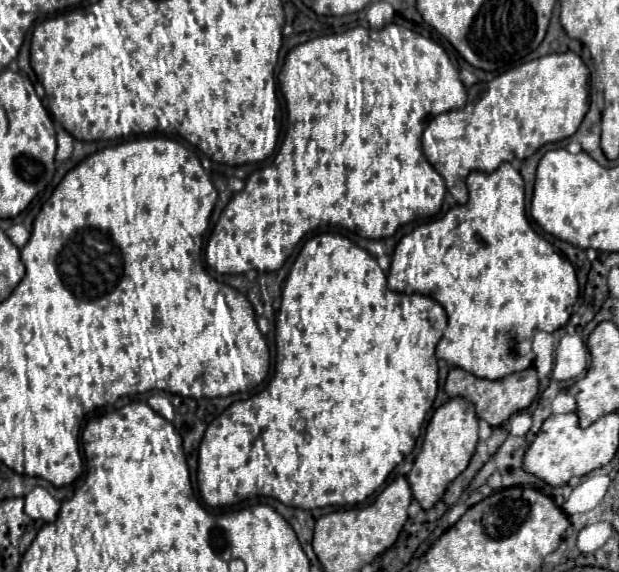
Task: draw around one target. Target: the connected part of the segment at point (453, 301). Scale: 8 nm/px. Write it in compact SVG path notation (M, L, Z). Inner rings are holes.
M503 163L499 169L495 169L491 175L489 173L471 173L467 177L467 187L469 187L469 201L465 205L457 205L453 207L445 217L437 219L437 221L431 221L431 223L423 223L419 227L415 227L409 235L405 235L399 245L395 247L395 253L393 253L393 259L391 259L391 269L387 273L387 283L389 283L389 289L391 291L397 291L397 293L421 293L421 295L427 295L431 299L435 299L437 303L441 303L441 307L447 311L447 317L449 317L449 325L441 337L441 341L437 343L437 357L439 359L445 359L451 367L459 367L459 369L465 369L469 373L473 373L475 377L485 377L489 381L497 381L501 377L507 377L511 373L519 373L519 371L525 371L525 369L531 369L533 365L533 351L531 351L531 343L533 343L533 337L537 331L545 331L545 333L555 333L557 329L565 327L571 313L573 313L573 305L577 301L577 295L579 295L579 285L577 285L577 277L575 277L575 269L573 265L569 263L567 257L561 257L553 245L549 241L545 241L539 233L533 231L533 227L529 225L529 219L527 219L527 213L525 213L525 185L523 185L523 179L519 175L519 171L513 169L511 163Z

